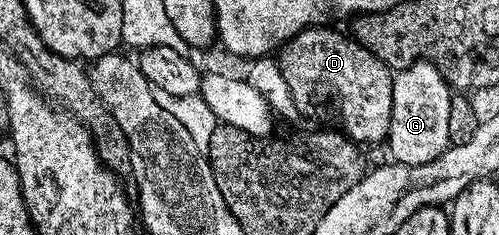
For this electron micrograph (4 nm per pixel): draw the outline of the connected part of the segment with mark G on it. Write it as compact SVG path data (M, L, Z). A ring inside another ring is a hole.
M416 60L393 73L392 114L388 145L399 164L427 164L450 147L448 106L452 89L428 60Z

